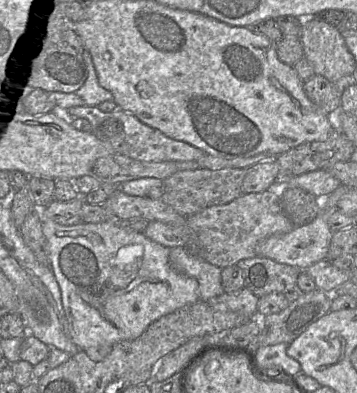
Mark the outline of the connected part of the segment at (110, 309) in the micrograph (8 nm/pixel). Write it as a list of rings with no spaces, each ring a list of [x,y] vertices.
[[[122,219],[70,226],[52,220],[41,221],[48,244],[50,268],[61,290],[69,335],[78,348],[95,361],[103,360],[115,344],[139,337],[160,317],[200,300],[197,280],[170,266],[170,248],[152,241],[144,233],[121,227],[119,221]]]

